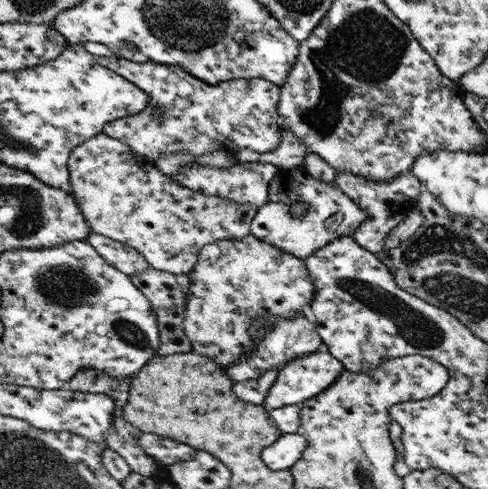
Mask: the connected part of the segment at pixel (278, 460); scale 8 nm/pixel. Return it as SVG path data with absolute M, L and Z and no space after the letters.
M283 433L272 446L262 452L262 459L272 469L286 470L302 458L307 446L307 436L302 433Z

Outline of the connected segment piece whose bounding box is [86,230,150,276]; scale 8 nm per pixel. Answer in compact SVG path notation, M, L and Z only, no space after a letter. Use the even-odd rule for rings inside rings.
M91 230L86 241L88 244L94 245L100 255L115 265L117 269L120 269L120 272L127 273L128 276L146 271L150 267L146 257L138 249L112 240L111 237L104 236L103 233Z

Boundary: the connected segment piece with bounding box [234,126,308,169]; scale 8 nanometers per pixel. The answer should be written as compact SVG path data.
M281 126L283 143L274 152L252 152L252 150L240 150L234 152L234 158L242 163L268 163L278 165L282 169L303 166L306 162L307 149L300 144L300 139L293 131Z

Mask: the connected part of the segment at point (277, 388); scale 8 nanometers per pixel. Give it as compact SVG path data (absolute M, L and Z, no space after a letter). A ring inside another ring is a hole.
M316 351L310 356L304 356L303 359L292 360L282 370L278 370L277 377L273 382L274 386L272 386L270 394L262 405L270 413L276 408L301 404L305 400L314 398L322 391L326 391L338 380L344 370L343 362L332 356L332 353L328 351Z

